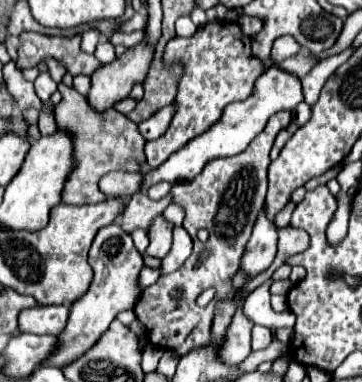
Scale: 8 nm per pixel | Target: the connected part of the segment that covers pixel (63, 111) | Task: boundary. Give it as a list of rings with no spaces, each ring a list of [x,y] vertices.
[[[59,83],[57,91],[63,95],[61,103],[55,107],[55,119],[57,127],[67,129],[73,133],[75,139],[75,169],[69,175],[65,189],[63,189],[63,201],[71,205],[85,205],[85,203],[99,203],[105,199],[105,195],[99,191],[97,181],[109,173],[109,171],[129,171],[139,173],[141,163],[145,163],[145,139],[139,133],[137,123],[127,119],[123,113],[109,109],[103,115],[95,113],[83,95],[79,95],[75,89],[67,87],[65,83]]]

